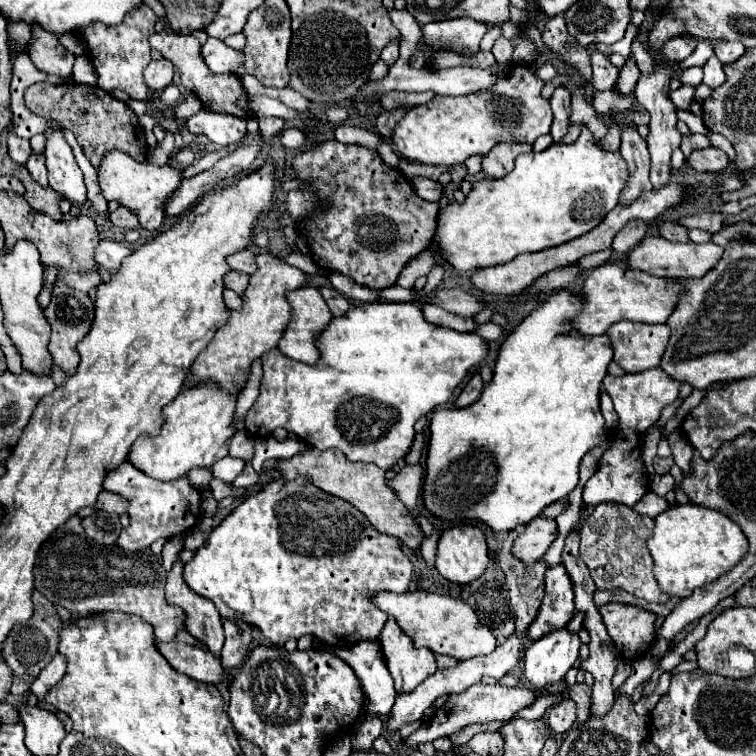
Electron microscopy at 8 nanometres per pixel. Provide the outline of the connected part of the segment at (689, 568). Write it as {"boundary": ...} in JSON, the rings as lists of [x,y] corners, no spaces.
{"boundary":[[[677,504],[661,512],[655,518],[655,530],[649,540],[649,550],[655,560],[653,574],[661,590],[681,598],[735,568],[747,554],[747,548],[747,536],[729,516],[695,504]]]}

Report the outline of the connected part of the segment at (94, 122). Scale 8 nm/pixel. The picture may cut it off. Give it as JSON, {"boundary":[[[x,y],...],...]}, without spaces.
{"boundary":[[[37,82],[25,90],[25,106],[49,120],[59,122],[63,128],[71,130],[83,148],[83,154],[89,162],[99,168],[107,150],[121,150],[127,152],[135,160],[147,158],[147,142],[143,128],[135,116],[135,112],[127,106],[127,102],[117,100],[113,94],[103,92],[99,86],[83,86],[83,84],[51,84],[51,82]]]}

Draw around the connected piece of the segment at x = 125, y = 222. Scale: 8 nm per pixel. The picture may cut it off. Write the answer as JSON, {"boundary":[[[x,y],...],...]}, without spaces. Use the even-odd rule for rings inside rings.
{"boundary":[[[119,206],[115,212],[111,212],[109,220],[111,220],[115,226],[125,228],[125,230],[129,230],[129,228],[139,228],[137,216],[135,216],[129,208],[123,208],[123,206]]]}

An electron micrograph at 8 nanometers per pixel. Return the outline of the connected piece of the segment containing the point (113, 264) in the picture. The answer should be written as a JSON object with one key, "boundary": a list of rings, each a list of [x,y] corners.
{"boundary":[[[101,240],[97,250],[95,250],[95,260],[99,266],[111,270],[111,274],[115,274],[121,266],[121,260],[125,256],[131,254],[131,248],[127,248],[121,242],[113,242],[113,240]]]}

